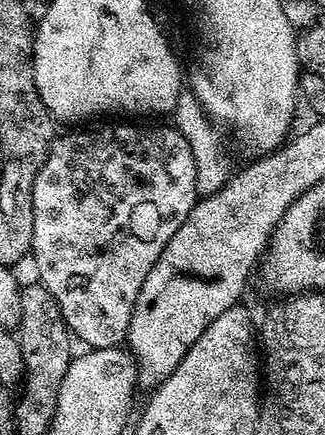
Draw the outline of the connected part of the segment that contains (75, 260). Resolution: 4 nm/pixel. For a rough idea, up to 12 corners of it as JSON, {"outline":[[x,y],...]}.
{"outline":[[174,127],[56,136],[30,256],[87,349],[197,200]]}

